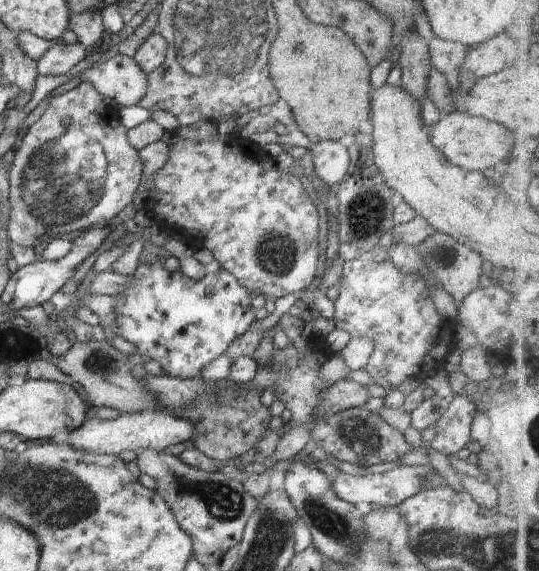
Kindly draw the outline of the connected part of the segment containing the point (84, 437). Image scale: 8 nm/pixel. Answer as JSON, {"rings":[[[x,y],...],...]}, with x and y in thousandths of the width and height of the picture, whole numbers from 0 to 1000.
{"rings":[[[267,720],[254,727],[236,727],[208,736],[187,734],[180,729],[167,732],[152,741],[152,746],[128,757],[121,776],[173,797],[221,797],[230,788],[286,786],[301,790],[315,778],[354,771],[358,760],[360,746],[351,736],[345,737],[302,722]]]}

